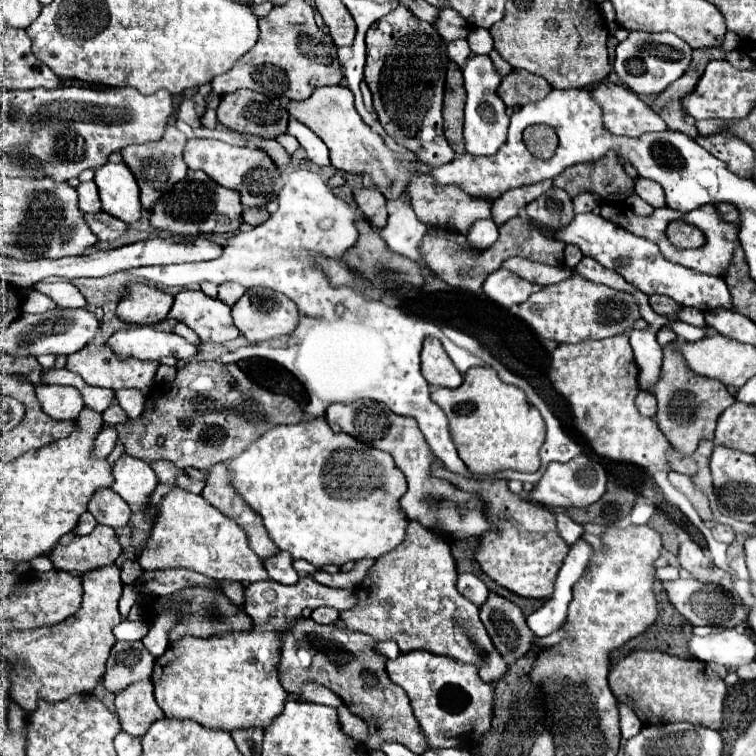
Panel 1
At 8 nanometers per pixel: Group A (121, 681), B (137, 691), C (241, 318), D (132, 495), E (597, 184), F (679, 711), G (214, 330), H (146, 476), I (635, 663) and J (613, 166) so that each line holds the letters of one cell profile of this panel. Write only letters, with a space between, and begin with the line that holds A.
A
B
C
D H
E J
F I
G

